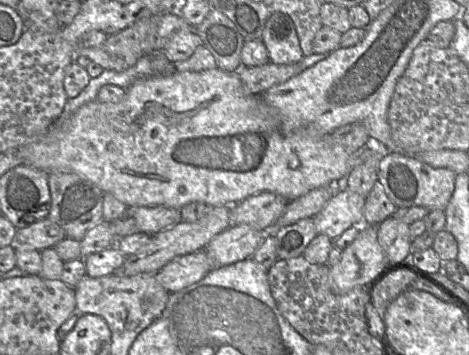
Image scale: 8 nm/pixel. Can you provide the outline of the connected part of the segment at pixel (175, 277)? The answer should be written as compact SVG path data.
M203 249L175 258L156 272L155 276L171 294L199 282L211 270L210 260Z

